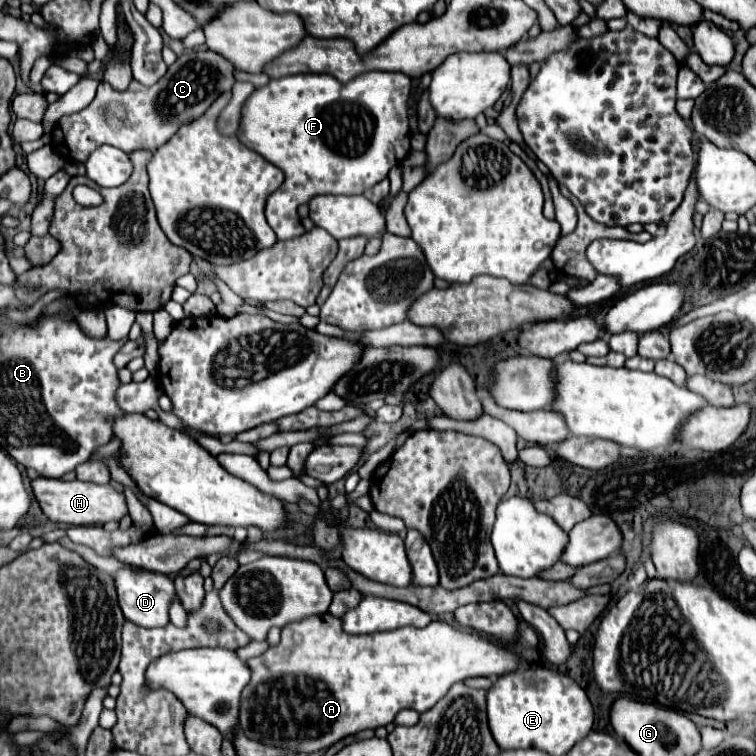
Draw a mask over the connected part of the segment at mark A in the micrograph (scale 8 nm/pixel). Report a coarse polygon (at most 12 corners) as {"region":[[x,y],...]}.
{"region":[[327,612],[249,658],[241,732],[311,754],[517,654]]}

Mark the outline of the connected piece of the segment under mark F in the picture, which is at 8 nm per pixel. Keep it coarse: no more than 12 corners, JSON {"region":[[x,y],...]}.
{"region":[[403,72],[293,74],[237,138],[285,172],[265,216],[363,194],[409,154]]}

